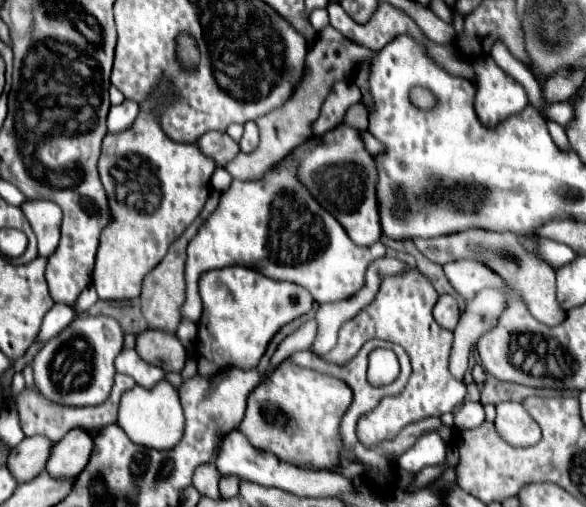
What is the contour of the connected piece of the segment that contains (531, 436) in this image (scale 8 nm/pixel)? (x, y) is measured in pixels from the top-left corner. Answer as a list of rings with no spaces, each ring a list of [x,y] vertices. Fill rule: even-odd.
[[[502,402],[496,406],[498,432],[512,446],[530,446],[540,438],[540,426],[520,402]]]

